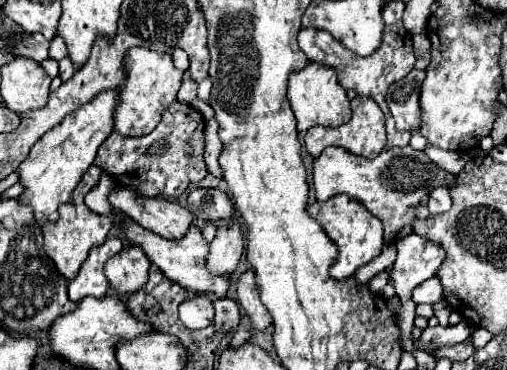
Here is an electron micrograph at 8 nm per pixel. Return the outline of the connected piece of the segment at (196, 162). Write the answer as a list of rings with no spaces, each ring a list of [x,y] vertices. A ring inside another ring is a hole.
[[[173,101],[165,109],[161,123],[149,135],[123,137],[113,131],[99,147],[95,165],[101,167],[105,173],[113,175],[117,183],[129,185],[129,187],[133,185],[145,197],[175,199],[185,189],[189,189],[193,183],[199,183],[207,173],[205,161],[203,161],[203,143],[205,143],[203,127],[205,127],[205,123],[203,123],[201,115],[191,105]],[[155,143],[165,145],[165,149],[159,155],[149,153],[149,149]],[[187,147],[193,149],[191,155],[187,155]]]

